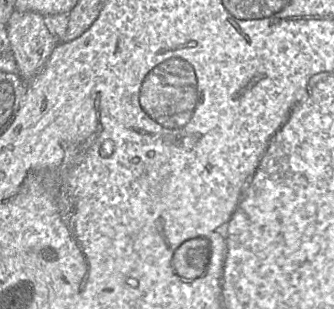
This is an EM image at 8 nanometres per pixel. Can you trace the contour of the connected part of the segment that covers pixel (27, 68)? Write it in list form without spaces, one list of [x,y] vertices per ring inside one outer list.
[[[15,10],[6,31],[18,75],[27,82],[41,71],[58,42],[47,29],[43,15],[33,11]]]

